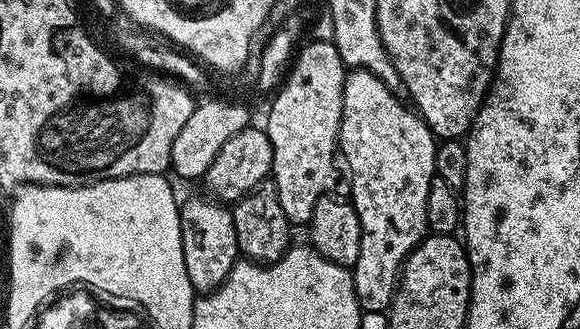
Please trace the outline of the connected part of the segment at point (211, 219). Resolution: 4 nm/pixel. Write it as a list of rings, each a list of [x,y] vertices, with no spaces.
[[[197,196],[180,205],[180,237],[183,238],[183,262],[194,291],[199,294],[213,292],[226,278],[237,263],[238,234],[232,211],[220,201],[210,197]]]

